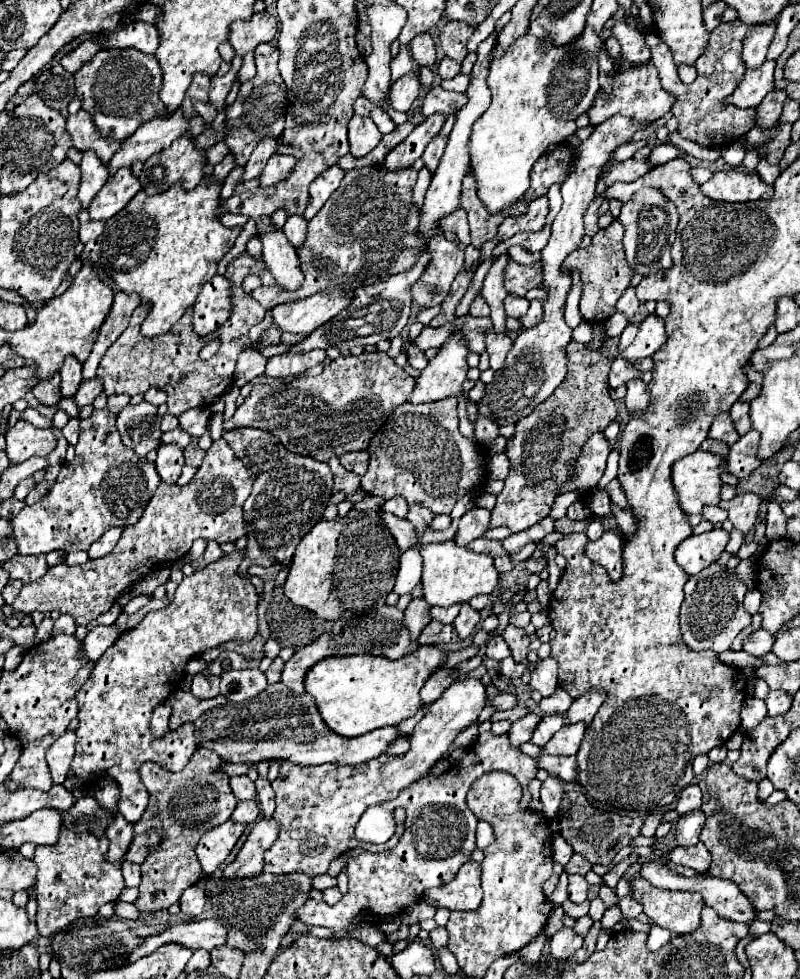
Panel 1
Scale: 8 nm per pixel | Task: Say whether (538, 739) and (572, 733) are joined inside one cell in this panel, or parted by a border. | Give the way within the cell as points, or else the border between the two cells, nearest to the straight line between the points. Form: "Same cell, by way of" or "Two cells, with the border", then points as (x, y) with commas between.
Two cells, with the border (542, 749), (567, 722)

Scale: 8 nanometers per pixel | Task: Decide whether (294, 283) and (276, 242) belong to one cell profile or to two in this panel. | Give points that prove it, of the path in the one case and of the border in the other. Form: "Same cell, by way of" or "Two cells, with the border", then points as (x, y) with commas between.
Same cell, by way of (278, 264)

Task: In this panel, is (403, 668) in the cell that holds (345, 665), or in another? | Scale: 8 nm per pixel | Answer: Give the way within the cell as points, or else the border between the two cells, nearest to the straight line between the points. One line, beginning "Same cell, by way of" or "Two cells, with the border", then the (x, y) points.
Same cell, by way of (386, 680)

